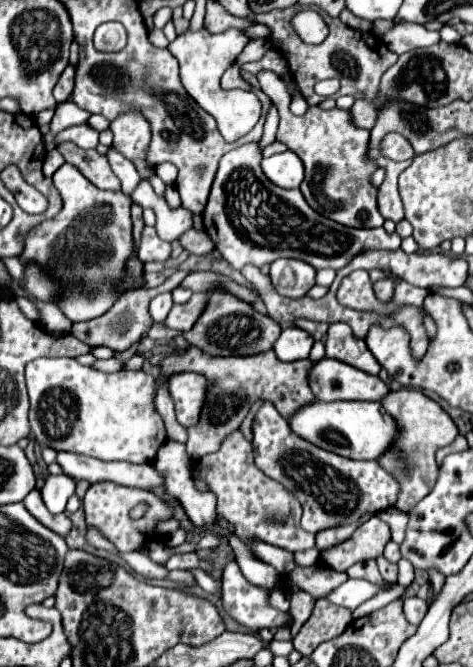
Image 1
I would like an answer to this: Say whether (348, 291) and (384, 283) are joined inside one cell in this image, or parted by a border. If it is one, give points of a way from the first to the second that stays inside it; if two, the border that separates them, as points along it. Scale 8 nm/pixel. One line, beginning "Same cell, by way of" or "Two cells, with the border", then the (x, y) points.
Two cells, with the border (372, 285), (375, 294), (380, 299), (391, 299)

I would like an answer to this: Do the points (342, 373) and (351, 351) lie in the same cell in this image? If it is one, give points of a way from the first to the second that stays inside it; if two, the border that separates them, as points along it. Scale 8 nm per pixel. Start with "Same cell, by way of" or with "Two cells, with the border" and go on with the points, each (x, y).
Two cells, with the border (326, 357), (345, 362), (345, 364), (363, 370), (367, 374), (378, 375)

